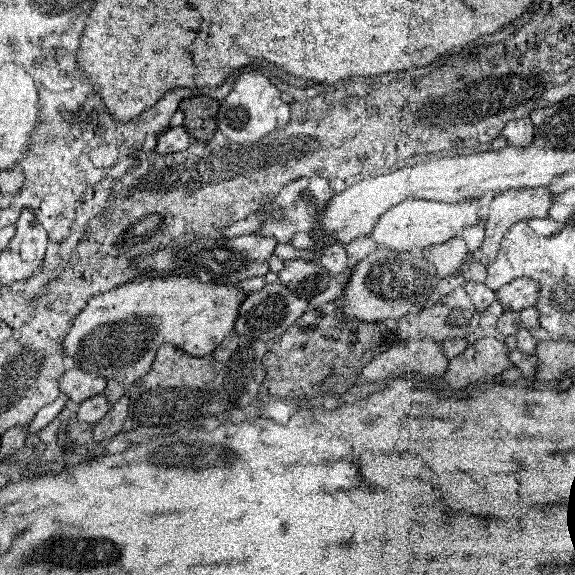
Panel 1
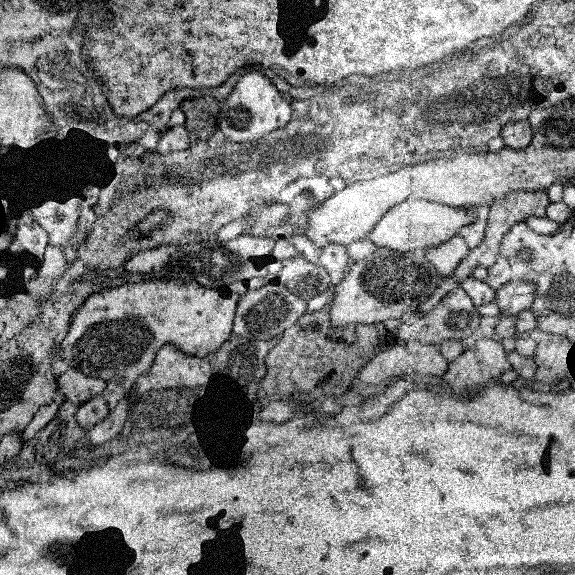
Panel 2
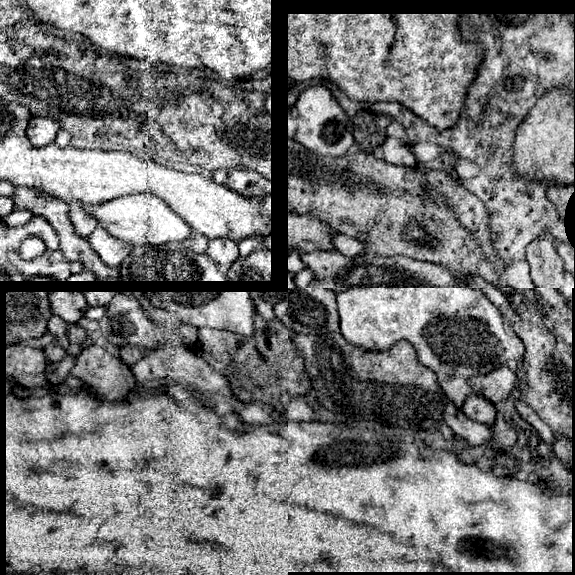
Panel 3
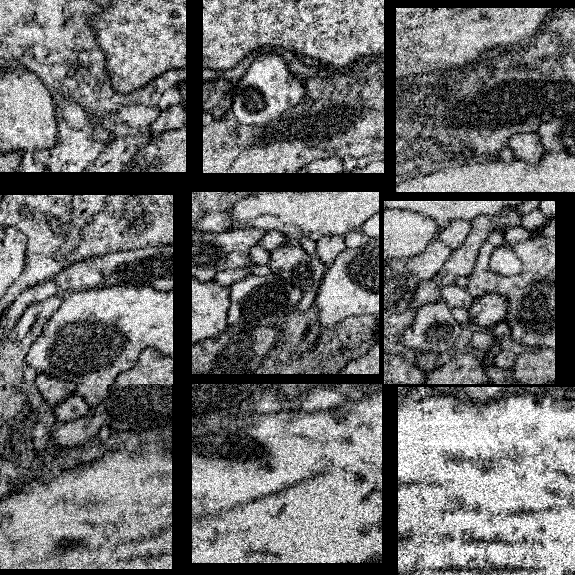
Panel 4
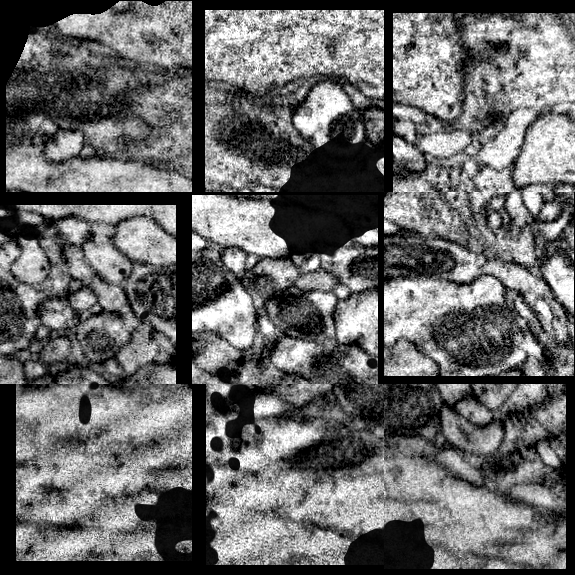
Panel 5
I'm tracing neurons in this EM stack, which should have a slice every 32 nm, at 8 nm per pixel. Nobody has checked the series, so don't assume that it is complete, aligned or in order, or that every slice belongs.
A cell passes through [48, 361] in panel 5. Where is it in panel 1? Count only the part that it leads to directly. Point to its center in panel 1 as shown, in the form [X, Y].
[508, 325]

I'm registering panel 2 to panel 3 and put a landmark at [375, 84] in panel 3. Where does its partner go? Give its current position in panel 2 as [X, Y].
[197, 71]

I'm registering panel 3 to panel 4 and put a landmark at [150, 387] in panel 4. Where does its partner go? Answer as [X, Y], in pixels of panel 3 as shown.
[401, 389]

